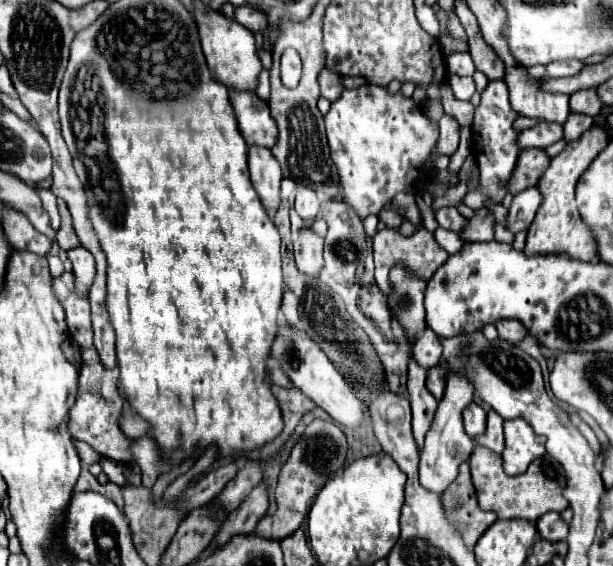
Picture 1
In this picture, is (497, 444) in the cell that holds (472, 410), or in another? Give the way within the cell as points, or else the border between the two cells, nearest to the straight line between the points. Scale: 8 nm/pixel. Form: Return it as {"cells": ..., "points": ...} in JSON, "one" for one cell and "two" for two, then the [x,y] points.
{"cells":"two","points":[[475,440],[486,432],[486,417],[488,412]]}

